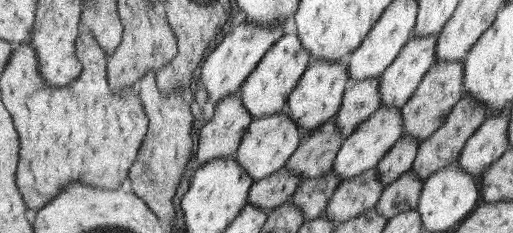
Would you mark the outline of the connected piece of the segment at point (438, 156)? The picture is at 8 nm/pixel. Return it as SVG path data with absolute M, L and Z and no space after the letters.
M464 96L459 99L450 110L450 113L445 116L443 125L433 132L433 135L427 137L427 139L419 142L415 160L412 162L412 172L416 174L421 180L425 181L426 178L431 177L436 170L446 168L456 162L456 158L460 154L460 150L463 148L465 141L467 141L475 131L486 120L486 108L482 102L470 98L470 96Z

